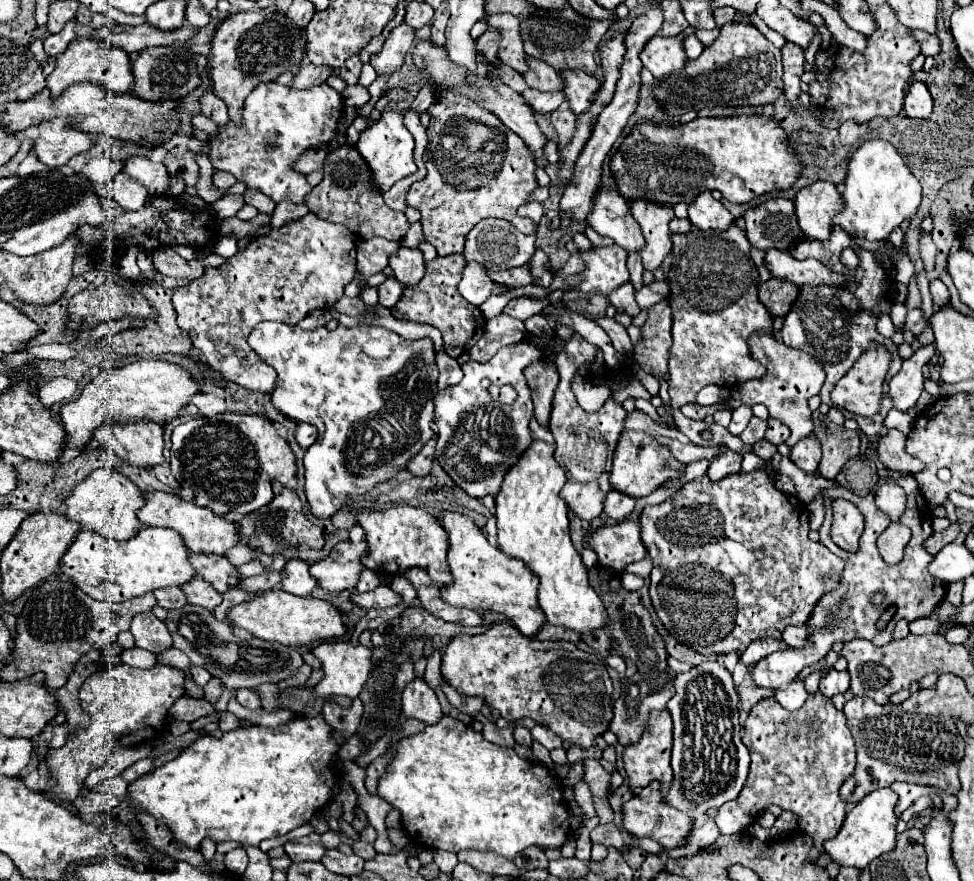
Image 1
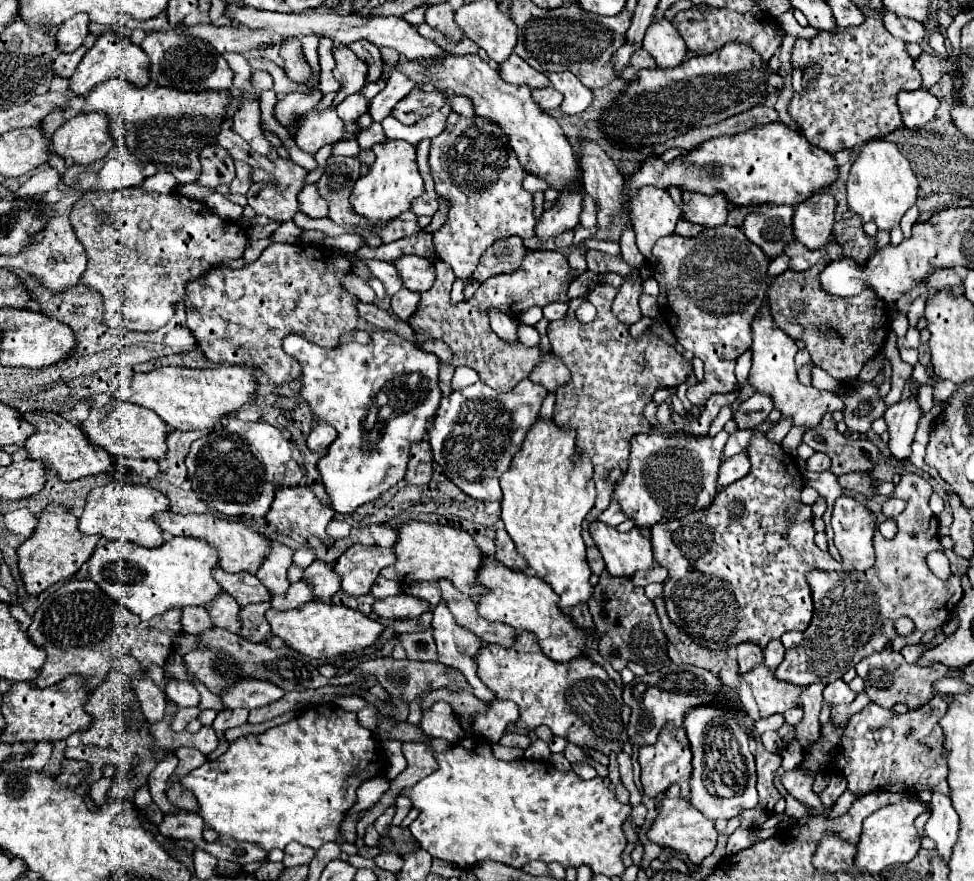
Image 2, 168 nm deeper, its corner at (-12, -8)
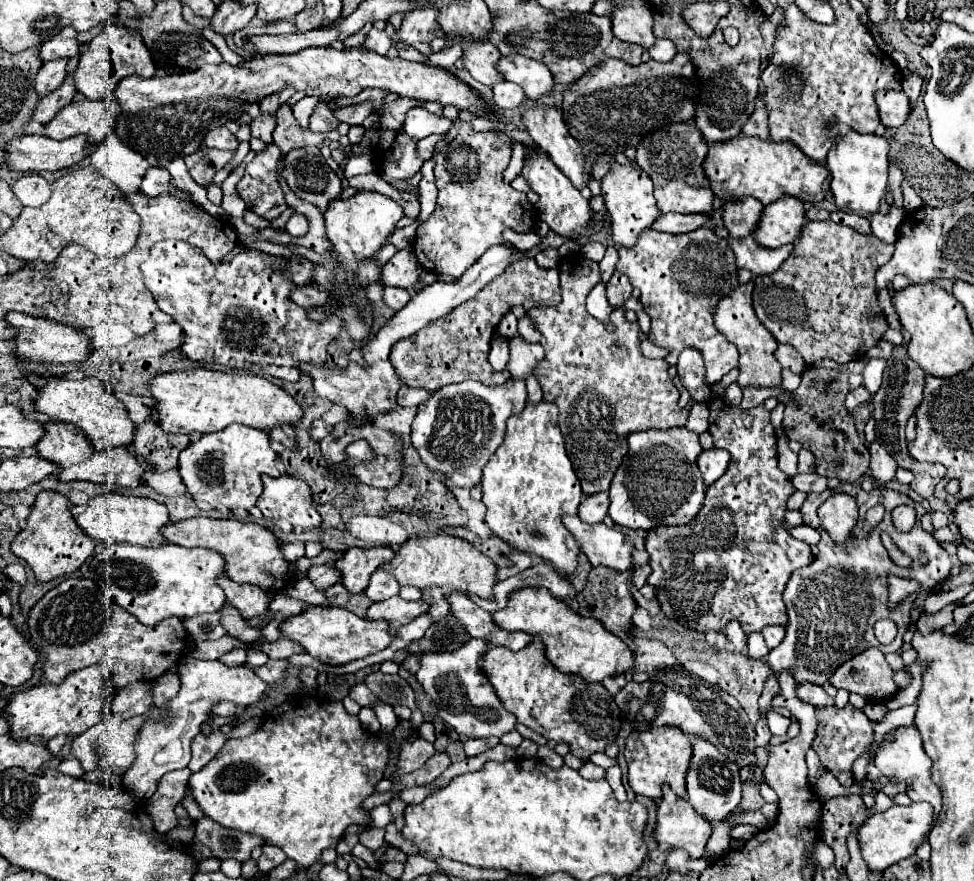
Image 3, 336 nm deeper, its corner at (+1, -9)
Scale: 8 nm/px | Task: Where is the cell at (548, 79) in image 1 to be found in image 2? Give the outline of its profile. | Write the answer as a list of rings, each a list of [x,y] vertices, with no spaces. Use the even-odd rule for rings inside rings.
[[[514,53],[498,69],[500,69],[500,77],[514,85],[528,85],[530,89],[544,89],[550,85],[550,81],[546,81],[544,73],[534,71],[526,61],[522,61]]]

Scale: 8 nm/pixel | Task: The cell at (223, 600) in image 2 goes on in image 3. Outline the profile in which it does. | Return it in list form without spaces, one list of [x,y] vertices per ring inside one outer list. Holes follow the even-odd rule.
[[[225,604],[225,608],[221,610],[221,624],[227,628],[227,634],[231,634],[231,636],[235,636],[247,644],[253,644],[253,642],[265,638],[263,632],[251,628],[247,624],[247,620],[239,614],[239,610],[233,608],[231,604]]]

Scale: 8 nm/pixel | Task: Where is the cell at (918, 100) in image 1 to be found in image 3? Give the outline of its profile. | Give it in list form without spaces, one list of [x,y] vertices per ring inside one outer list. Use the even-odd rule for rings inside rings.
[[[877,90],[875,94],[877,110],[879,110],[879,120],[883,126],[897,128],[905,124],[905,120],[911,114],[909,100],[905,92],[895,92],[895,90]]]

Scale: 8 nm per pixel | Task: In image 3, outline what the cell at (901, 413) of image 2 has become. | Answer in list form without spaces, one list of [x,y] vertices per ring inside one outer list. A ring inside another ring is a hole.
[[[875,440],[869,444],[869,452],[871,452],[871,464],[867,470],[867,476],[877,484],[887,484],[889,480],[895,478],[895,470],[897,470],[897,462],[893,462],[893,458],[885,452],[885,448]]]

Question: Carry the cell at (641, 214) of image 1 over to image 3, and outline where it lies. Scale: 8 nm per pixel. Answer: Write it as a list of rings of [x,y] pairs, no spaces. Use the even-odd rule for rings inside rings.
[[[619,162],[611,164],[609,172],[601,178],[601,196],[611,214],[611,232],[617,246],[633,246],[637,242],[639,232],[651,228],[651,224],[659,216],[657,202],[653,198],[651,178],[643,170],[631,164],[619,164]]]

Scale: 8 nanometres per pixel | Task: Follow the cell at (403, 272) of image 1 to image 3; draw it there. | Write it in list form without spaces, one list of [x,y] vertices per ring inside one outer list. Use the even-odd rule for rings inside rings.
[[[399,250],[381,270],[385,286],[397,286],[407,290],[415,286],[419,272],[421,272],[419,262],[411,250]]]

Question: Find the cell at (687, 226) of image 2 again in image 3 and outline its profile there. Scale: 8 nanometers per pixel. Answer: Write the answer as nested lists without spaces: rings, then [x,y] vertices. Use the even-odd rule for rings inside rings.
[[[661,214],[653,222],[653,230],[669,232],[669,234],[683,234],[701,228],[709,220],[707,214]]]

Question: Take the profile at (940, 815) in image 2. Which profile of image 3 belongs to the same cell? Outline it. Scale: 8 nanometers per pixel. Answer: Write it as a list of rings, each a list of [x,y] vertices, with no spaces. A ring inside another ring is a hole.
[[[915,724],[911,726],[899,726],[891,730],[891,742],[881,746],[881,750],[877,750],[875,754],[875,766],[881,770],[881,774],[885,778],[893,782],[903,782],[903,772],[905,772],[905,782],[907,782],[907,790],[905,794],[911,798],[911,802],[929,802],[935,808],[935,814],[941,812],[941,790],[939,786],[931,780],[931,762],[929,756],[923,750],[921,744],[921,736]]]

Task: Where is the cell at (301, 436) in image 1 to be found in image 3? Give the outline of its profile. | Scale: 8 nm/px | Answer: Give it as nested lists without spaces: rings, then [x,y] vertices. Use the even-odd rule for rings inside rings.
[[[315,420],[315,422],[311,424],[311,428],[309,428],[311,438],[315,438],[315,440],[323,440],[325,436],[329,436],[329,432],[331,432],[331,430],[333,430],[333,426],[325,424],[323,420]]]

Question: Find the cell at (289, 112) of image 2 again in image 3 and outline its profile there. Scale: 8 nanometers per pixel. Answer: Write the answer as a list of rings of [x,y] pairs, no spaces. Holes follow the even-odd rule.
[[[261,114],[251,122],[251,136],[263,140],[265,144],[271,144],[273,128],[275,128],[275,114]]]

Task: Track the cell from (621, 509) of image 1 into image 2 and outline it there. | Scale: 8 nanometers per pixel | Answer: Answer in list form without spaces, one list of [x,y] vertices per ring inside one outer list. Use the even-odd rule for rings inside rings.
[[[612,499],[612,503],[610,503],[610,507],[598,517],[602,523],[606,523],[606,525],[612,525],[612,527],[616,527],[616,525],[620,525],[622,521],[626,521],[628,517],[626,517],[626,513],[622,513],[622,509],[620,509],[620,505],[618,505],[618,501],[616,499]]]

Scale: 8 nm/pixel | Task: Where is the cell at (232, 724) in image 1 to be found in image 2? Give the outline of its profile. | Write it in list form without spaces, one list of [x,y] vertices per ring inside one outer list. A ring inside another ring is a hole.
[[[224,709],[214,719],[212,727],[216,729],[216,733],[224,733],[226,729],[240,727],[244,723],[248,723],[248,709]]]

